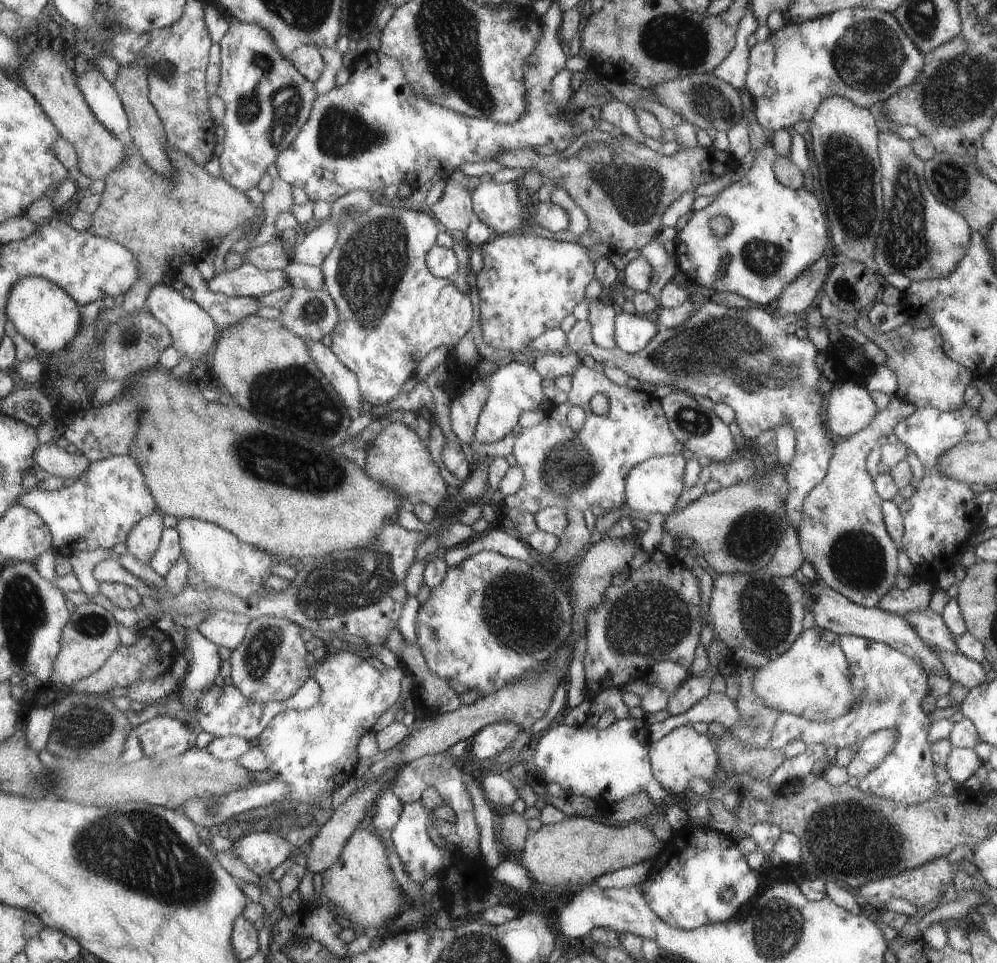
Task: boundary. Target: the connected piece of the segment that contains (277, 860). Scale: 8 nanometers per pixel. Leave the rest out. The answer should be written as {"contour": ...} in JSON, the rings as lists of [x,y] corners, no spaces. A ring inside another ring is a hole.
{"contour":[[[253,831],[238,839],[231,852],[234,850],[245,866],[259,877],[269,877],[295,854],[295,846],[277,831]]]}

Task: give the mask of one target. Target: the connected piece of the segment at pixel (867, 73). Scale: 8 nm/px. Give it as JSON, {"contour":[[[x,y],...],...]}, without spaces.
{"contour":[[[861,7],[839,9],[800,23],[785,23],[764,41],[752,40],[750,45],[744,85],[750,94],[755,122],[768,133],[791,127],[798,120],[809,121],[820,102],[831,95],[868,109],[911,84],[924,63],[924,54],[900,30],[892,13]]]}

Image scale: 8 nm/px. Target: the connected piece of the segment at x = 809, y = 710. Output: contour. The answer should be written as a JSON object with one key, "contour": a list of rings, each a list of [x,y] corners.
{"contour":[[[813,626],[803,630],[789,648],[778,657],[771,658],[761,668],[756,668],[752,676],[752,691],[761,702],[781,713],[807,718],[811,721],[827,722],[844,715],[859,700],[850,683],[850,672],[844,654],[837,642],[838,636],[831,631]]]}

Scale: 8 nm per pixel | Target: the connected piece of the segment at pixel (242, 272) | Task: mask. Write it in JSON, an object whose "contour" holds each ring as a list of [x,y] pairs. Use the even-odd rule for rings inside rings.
{"contour":[[[245,260],[234,269],[224,268],[213,275],[207,283],[210,291],[223,293],[230,297],[262,297],[279,287],[290,284],[285,271],[268,271]]]}

